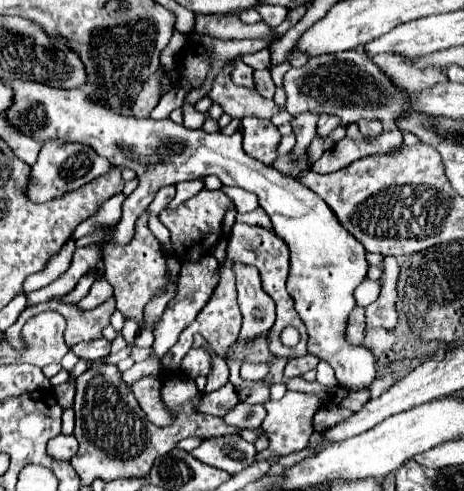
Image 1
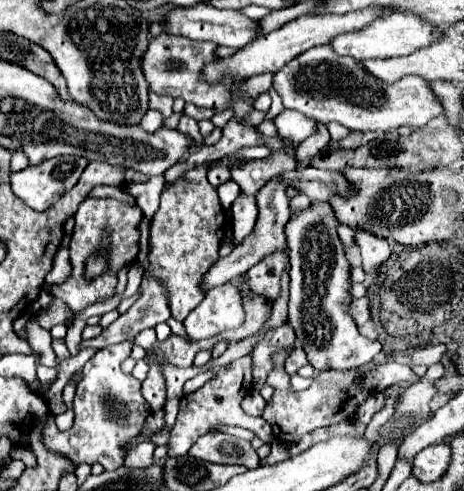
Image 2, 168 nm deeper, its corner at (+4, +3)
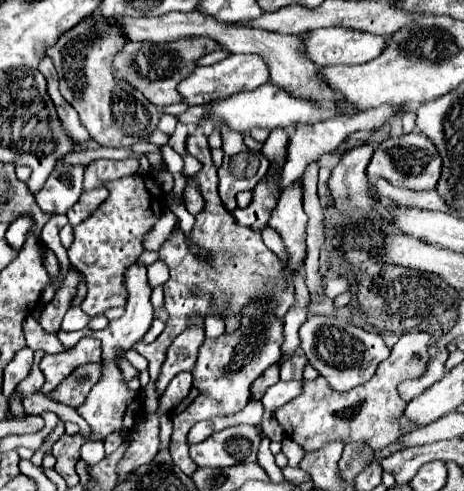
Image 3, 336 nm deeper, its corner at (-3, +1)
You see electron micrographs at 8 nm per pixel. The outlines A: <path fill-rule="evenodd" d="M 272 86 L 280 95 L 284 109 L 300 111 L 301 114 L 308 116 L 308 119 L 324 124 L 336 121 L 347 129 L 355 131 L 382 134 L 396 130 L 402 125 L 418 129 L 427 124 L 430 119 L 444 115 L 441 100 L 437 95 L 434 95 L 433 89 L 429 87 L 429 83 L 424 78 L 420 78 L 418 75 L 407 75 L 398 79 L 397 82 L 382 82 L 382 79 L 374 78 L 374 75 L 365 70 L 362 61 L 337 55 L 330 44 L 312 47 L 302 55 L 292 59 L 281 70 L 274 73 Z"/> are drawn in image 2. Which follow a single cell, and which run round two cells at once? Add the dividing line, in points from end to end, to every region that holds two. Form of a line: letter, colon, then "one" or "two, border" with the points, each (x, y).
A: one

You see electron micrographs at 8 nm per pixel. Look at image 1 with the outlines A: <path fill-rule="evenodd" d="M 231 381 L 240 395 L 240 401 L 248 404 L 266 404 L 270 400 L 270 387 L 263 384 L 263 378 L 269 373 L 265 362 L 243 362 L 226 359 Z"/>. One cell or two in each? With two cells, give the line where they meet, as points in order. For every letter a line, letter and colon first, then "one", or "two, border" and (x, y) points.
A: two, border (241, 363), (238, 371), (243, 379), (247, 381), (261, 381)

